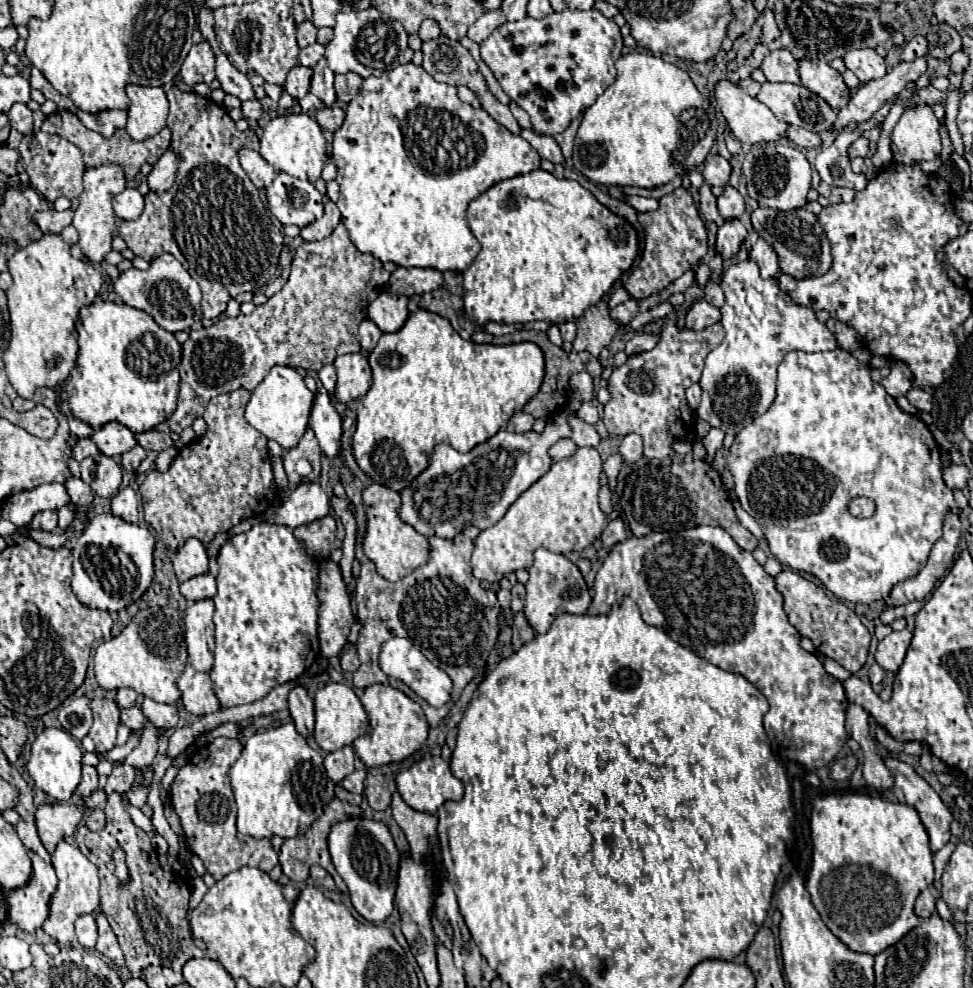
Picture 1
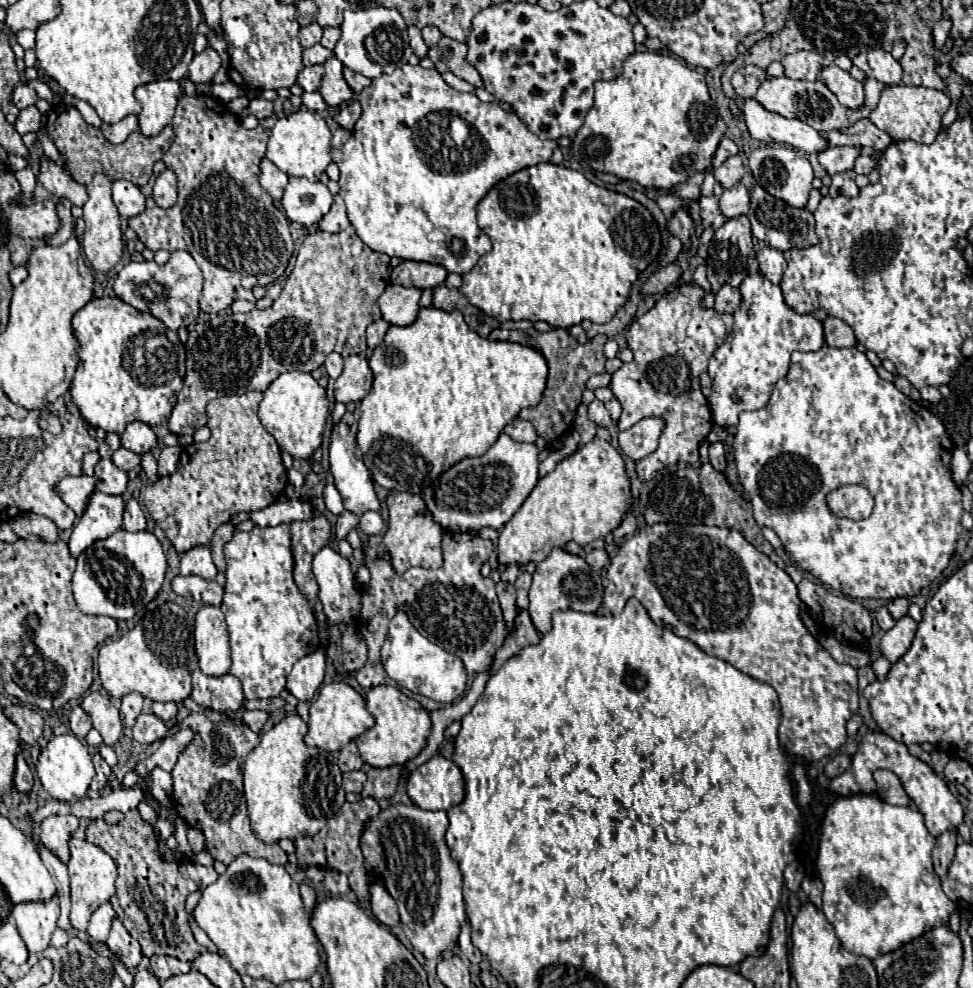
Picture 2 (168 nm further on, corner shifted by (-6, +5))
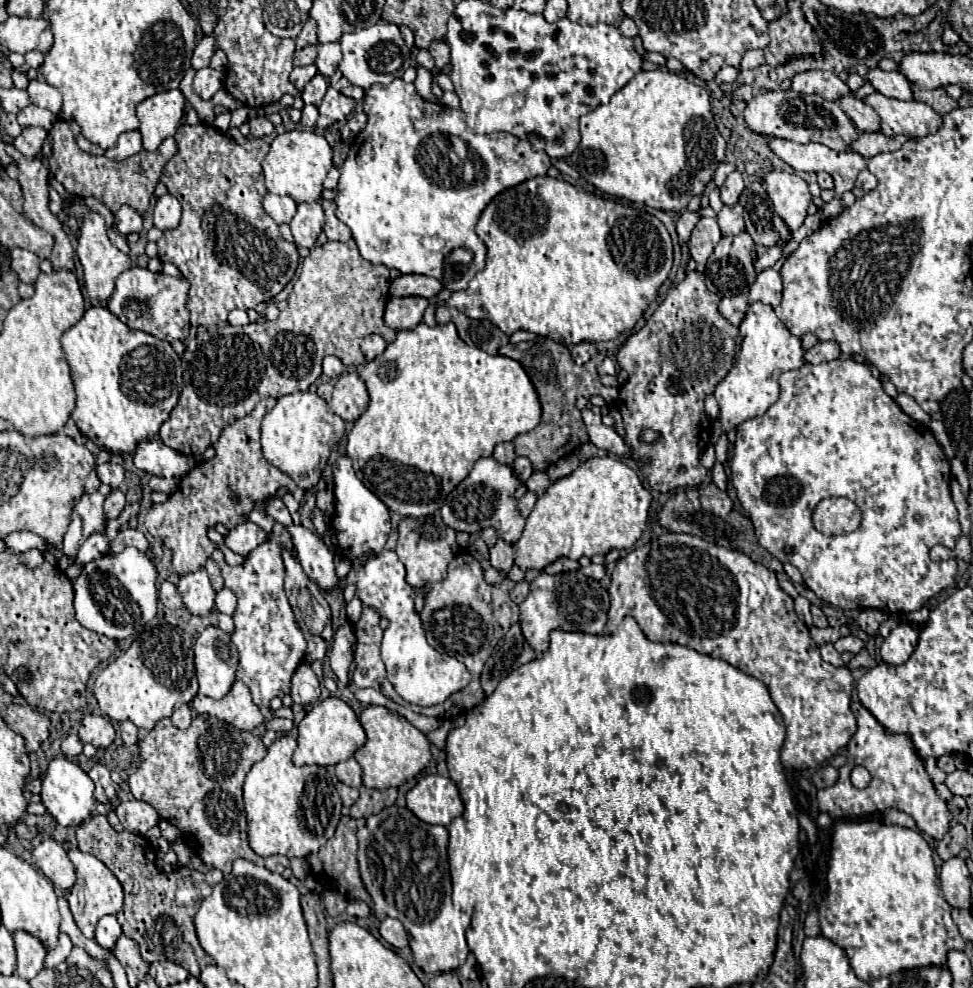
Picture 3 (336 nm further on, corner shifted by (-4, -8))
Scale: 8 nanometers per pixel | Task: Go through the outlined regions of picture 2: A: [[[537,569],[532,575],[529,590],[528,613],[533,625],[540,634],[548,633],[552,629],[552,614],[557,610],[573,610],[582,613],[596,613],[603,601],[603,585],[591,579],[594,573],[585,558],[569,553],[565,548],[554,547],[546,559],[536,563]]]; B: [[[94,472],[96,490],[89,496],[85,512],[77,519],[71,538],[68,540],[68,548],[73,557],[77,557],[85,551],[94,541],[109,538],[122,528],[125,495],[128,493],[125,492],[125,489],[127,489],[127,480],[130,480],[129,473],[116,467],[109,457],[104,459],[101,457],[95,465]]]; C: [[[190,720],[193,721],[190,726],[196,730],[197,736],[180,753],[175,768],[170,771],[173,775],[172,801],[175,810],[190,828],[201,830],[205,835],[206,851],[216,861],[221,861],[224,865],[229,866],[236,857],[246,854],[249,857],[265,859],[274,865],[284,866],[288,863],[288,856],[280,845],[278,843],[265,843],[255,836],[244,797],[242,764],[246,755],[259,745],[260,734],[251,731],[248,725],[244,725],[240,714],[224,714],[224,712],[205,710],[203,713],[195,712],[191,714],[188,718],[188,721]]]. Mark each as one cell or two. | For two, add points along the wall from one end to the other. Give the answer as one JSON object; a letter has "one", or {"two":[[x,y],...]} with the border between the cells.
{"A":"one","B":{"two":[[95,490],[110,494],[124,496]]},"C":"one"}

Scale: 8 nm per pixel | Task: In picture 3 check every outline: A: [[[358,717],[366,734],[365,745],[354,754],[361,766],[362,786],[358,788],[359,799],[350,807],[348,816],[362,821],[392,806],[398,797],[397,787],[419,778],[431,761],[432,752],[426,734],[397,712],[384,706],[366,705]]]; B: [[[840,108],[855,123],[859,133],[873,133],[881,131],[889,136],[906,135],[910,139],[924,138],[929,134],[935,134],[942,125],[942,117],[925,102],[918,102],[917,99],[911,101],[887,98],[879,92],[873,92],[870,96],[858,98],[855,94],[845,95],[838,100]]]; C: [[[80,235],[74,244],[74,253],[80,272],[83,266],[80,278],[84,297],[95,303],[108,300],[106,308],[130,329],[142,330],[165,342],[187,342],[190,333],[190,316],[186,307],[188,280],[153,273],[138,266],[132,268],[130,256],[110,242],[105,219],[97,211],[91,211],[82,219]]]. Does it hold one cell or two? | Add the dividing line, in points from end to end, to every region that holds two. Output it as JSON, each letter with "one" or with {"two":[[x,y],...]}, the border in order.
{"A":{"two":[[362,785],[364,784],[367,787],[376,789],[390,786],[396,787]]},"B":{"two":[[863,98],[880,118],[881,130]]},"C":{"two":[[131,267],[126,269],[116,279],[114,289],[107,299]]}}

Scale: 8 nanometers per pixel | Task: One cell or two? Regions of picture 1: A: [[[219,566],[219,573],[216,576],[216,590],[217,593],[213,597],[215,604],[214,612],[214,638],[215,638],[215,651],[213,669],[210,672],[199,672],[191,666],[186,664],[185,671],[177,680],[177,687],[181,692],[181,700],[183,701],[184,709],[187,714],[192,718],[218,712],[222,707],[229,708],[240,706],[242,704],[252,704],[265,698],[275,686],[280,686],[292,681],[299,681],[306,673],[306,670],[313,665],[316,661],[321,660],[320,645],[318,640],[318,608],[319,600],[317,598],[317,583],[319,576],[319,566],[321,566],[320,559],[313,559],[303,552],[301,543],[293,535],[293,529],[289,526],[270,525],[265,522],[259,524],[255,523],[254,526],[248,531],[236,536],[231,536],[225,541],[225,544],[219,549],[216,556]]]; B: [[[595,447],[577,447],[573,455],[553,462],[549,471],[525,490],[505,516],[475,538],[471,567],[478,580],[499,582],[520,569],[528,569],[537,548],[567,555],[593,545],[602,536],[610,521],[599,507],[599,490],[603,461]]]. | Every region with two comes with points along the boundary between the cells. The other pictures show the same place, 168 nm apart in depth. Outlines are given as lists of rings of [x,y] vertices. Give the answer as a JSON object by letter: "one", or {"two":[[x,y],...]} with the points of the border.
{"A":{"two":[[208,673],[213,685],[214,694],[221,707]]},"B":"one"}

